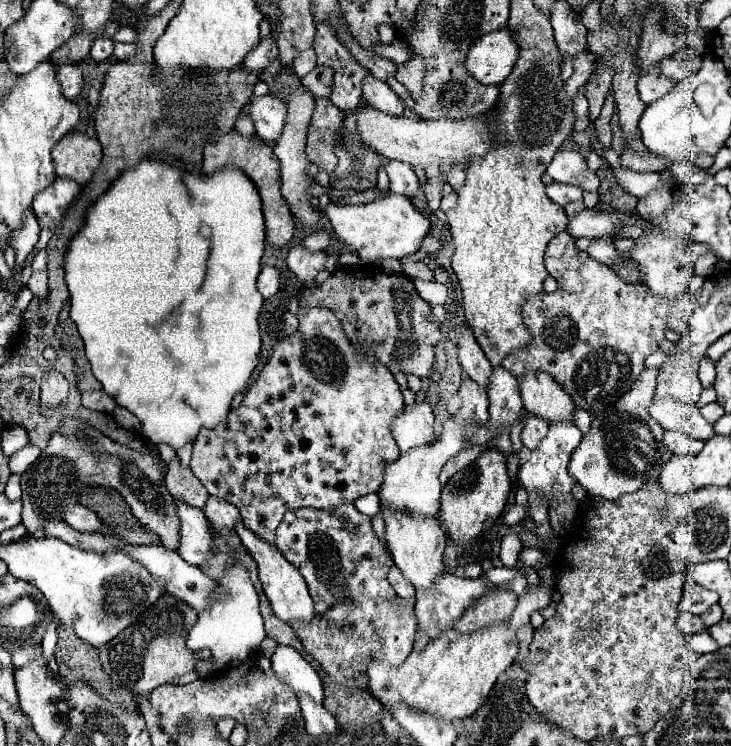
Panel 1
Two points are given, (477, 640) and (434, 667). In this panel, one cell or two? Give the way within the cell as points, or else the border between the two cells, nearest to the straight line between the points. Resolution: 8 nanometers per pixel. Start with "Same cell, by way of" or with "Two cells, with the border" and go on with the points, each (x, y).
Same cell, by way of (465, 668)

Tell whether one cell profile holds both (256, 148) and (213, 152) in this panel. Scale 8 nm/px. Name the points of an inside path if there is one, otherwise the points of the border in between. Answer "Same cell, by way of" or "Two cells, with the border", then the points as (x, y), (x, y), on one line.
Same cell, by way of (235, 148)

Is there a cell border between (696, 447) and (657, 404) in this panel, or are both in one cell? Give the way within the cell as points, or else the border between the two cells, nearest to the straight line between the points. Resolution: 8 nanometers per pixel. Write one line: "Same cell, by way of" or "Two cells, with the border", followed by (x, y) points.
Two cells, with the border (664, 433), (672, 431), (672, 433), (676, 433), (680, 437), (682, 435), (689, 435), (692, 439), (705, 442)

